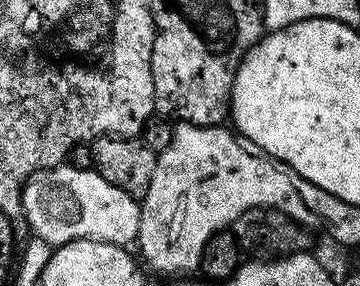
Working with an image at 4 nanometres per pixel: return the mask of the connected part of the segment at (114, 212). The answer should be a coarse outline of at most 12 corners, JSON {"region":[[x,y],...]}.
{"region":[[68,165],[21,189],[30,232],[53,249],[129,245],[141,205]]}

